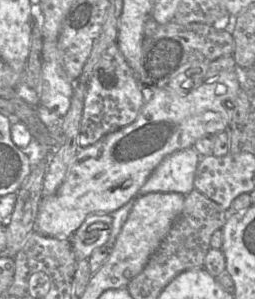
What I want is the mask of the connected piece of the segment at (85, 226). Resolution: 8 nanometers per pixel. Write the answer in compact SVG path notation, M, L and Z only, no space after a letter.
M111 214L89 215L71 237L71 246L76 259L88 260L96 248L107 243L111 228Z

